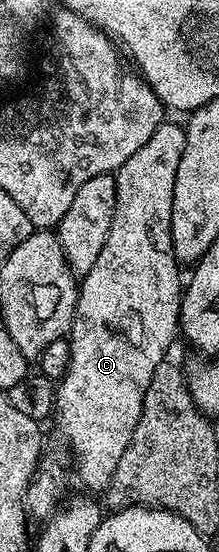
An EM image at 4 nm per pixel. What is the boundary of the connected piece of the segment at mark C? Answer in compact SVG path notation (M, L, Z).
M162 123L155 135L151 135L151 139L147 139L147 143L143 143L143 147L139 147L139 151L135 151L135 155L131 155L131 159L127 159L115 174L115 219L111 219L111 231L107 243L103 243L103 251L99 251L99 259L95 259L95 267L91 267L89 274L79 281L77 313L67 334L69 367L56 386L57 438L50 449L48 446L42 452L41 463L25 496L25 508L30 518L52 517L59 505L57 500L68 491L73 481L73 473L83 488L90 489L90 494L97 495L109 488L111 475L115 475L115 467L135 435L155 367L167 360L173 340L178 340L183 269L173 254L171 203L175 195L175 171L179 171L179 159L185 146L185 131L180 124L169 124Z

